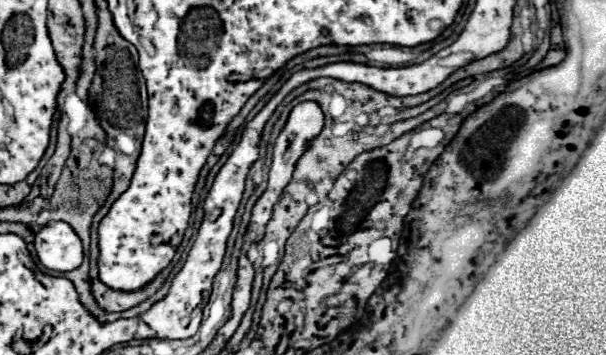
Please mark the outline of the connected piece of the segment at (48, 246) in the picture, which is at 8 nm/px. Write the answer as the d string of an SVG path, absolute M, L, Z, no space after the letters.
M51 221L35 235L35 251L47 269L59 273L73 271L83 261L81 239L63 221Z

